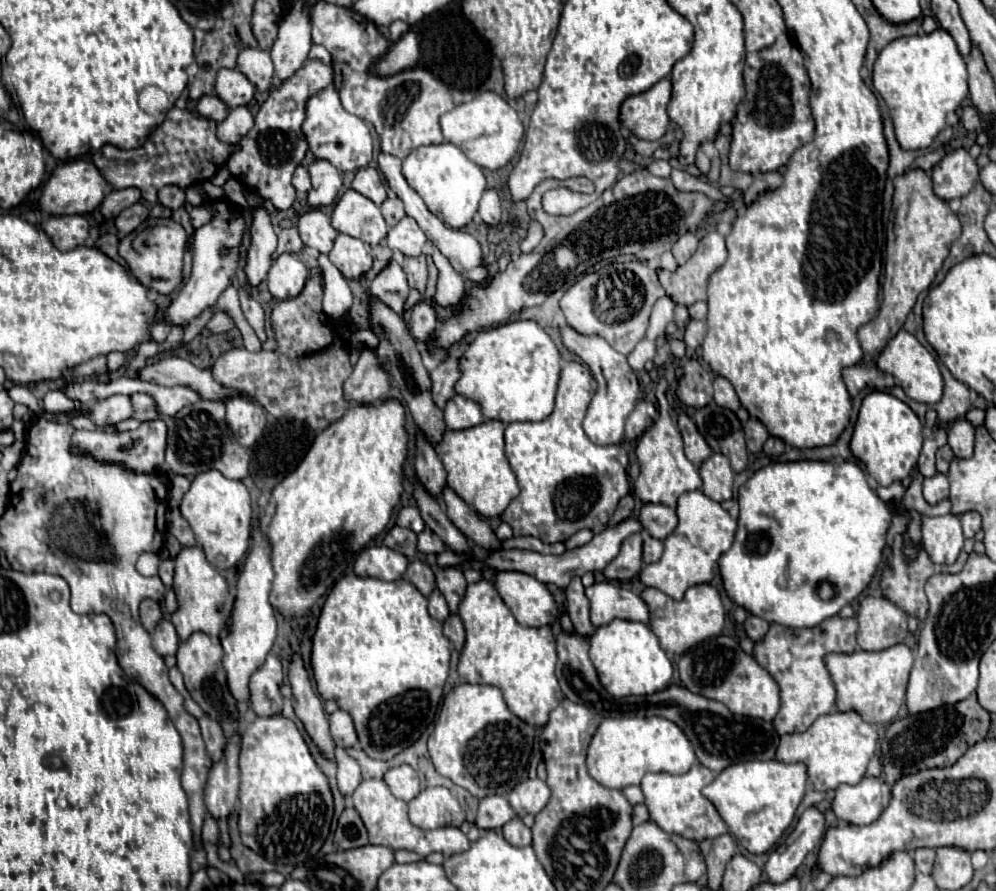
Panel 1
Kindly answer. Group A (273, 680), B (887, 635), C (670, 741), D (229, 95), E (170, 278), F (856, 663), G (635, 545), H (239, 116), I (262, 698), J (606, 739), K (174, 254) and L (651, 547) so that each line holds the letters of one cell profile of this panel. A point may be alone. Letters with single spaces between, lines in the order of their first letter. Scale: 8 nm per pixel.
A I
B
C J
D
E K
F
G
H
L

